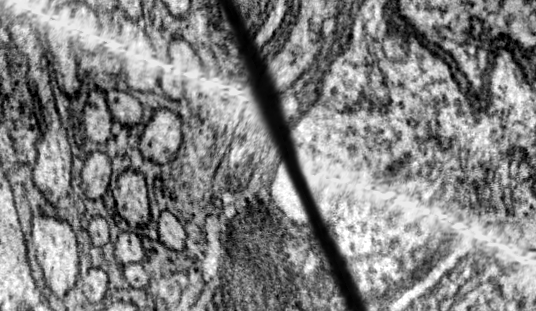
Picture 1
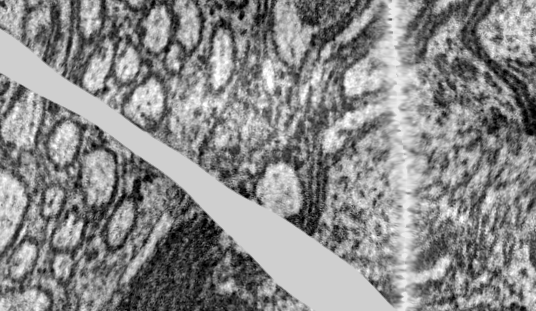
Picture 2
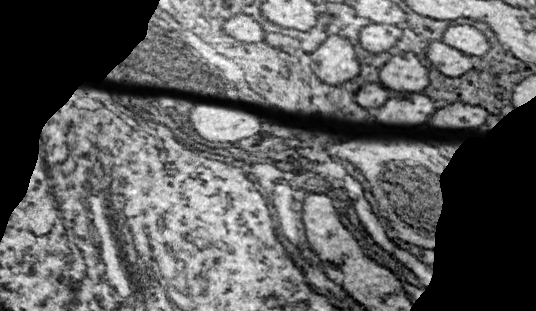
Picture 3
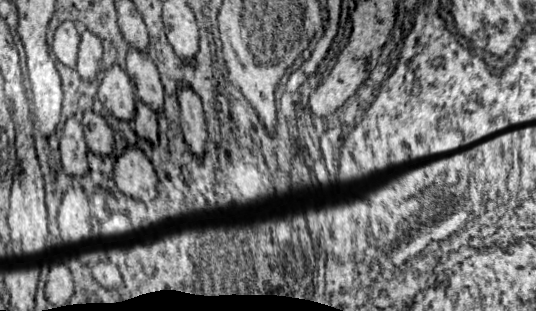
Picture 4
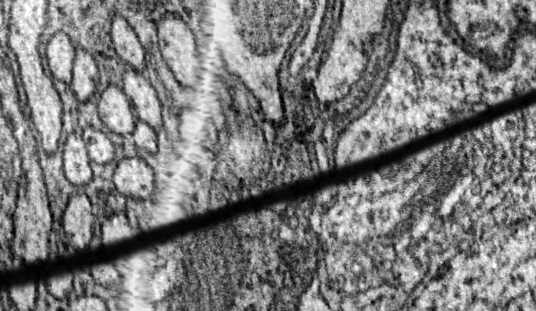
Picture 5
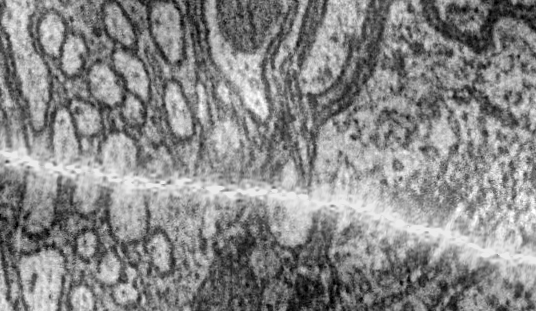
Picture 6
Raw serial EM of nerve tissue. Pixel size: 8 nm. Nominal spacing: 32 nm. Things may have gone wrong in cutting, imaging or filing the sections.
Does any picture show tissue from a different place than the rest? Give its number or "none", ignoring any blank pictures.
none

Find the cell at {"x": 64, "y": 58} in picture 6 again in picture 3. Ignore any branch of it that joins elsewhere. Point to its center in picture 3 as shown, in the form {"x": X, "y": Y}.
{"x": 453, "y": 63}

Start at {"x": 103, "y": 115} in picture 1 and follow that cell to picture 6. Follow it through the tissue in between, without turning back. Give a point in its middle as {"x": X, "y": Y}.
{"x": 66, "y": 145}

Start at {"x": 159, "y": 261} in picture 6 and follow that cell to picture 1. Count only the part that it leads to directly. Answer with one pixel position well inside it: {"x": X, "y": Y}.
{"x": 172, "y": 234}

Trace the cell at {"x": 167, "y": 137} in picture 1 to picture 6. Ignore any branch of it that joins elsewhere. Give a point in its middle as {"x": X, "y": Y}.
{"x": 119, "y": 152}

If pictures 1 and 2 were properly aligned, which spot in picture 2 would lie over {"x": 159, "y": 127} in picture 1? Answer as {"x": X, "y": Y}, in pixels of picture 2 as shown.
{"x": 147, "y": 91}

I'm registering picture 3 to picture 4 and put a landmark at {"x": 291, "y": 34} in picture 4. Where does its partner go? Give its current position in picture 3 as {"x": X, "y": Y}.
{"x": 397, "y": 204}

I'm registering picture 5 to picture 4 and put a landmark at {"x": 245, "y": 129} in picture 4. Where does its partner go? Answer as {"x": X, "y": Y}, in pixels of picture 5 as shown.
{"x": 246, "y": 113}

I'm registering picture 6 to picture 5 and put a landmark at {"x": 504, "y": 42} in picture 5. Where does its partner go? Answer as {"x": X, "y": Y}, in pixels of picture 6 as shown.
{"x": 484, "y": 28}

